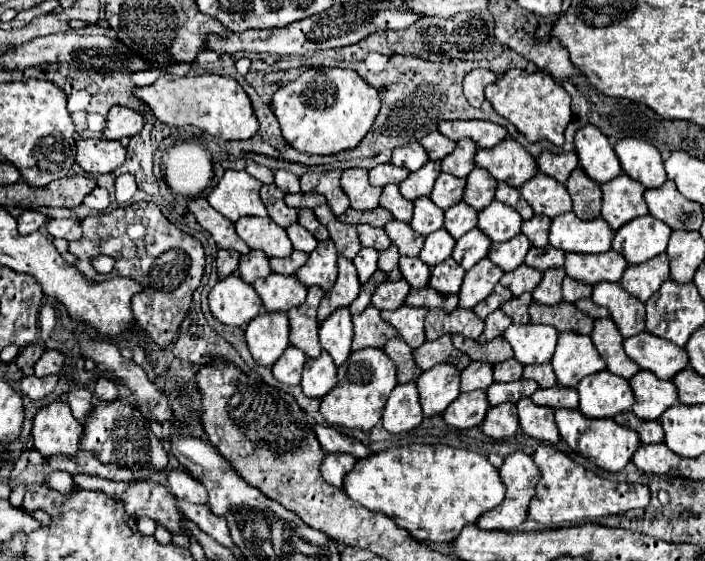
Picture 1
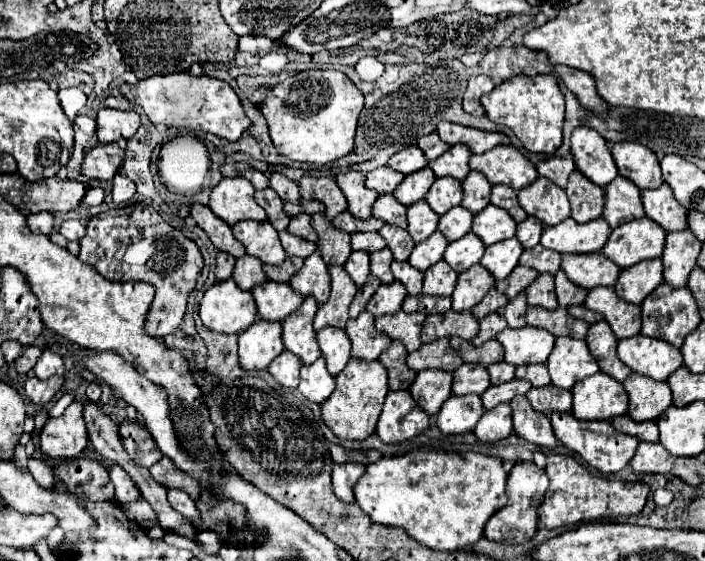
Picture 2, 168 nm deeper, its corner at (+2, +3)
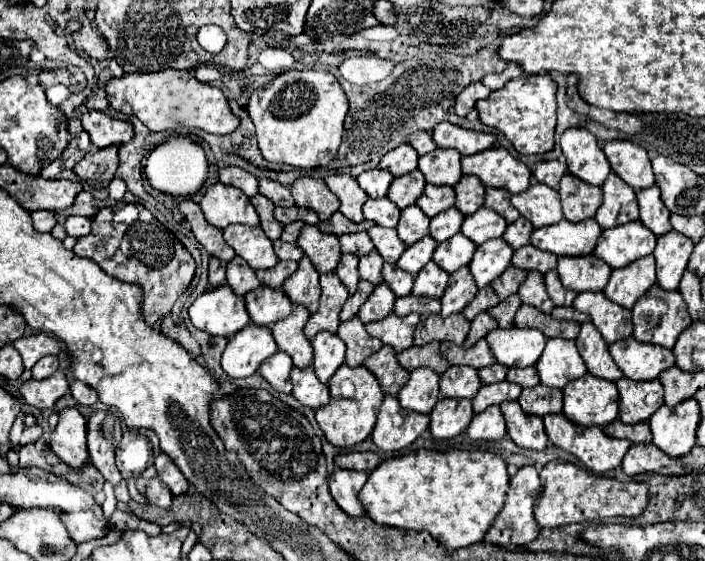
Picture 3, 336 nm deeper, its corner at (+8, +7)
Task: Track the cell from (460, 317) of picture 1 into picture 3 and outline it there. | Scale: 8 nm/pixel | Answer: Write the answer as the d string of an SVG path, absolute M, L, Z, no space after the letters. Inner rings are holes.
M462 313L440 317L440 315L424 315L414 331L414 345L422 347L430 341L452 341L462 345L470 331L470 321L464 319Z

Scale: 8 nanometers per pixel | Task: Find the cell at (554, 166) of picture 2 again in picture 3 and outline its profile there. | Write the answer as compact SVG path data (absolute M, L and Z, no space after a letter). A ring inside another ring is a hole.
M540 161L532 169L534 179L552 187L552 189L558 189L558 183L560 183L564 173L566 173L566 163L564 161Z

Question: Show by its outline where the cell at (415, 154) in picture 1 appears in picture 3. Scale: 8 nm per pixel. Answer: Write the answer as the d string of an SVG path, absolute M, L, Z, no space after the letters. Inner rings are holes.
M402 143L396 149L388 151L382 157L378 167L384 169L384 171L390 171L394 177L402 177L402 175L414 171L416 165L418 165L418 155L416 155L414 147L408 145L408 143Z

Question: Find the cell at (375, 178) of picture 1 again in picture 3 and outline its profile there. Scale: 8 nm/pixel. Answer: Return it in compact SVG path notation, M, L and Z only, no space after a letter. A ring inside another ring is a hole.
M372 169L372 171L364 171L362 175L358 175L356 181L368 193L370 199L380 199L380 197L386 197L386 191L390 183L394 181L394 177L388 175L388 171L384 169Z

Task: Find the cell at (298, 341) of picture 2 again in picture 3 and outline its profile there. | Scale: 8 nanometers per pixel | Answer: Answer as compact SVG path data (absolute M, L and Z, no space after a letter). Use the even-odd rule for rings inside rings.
M296 305L294 311L288 315L288 319L282 319L272 327L272 335L278 349L288 353L294 361L294 367L300 367L300 369L306 369L312 365L312 345L302 331L308 317L310 317L308 309Z

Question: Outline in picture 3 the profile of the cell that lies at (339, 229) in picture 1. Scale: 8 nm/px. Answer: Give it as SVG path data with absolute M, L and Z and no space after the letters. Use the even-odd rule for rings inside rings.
M304 225L296 245L304 251L306 257L310 257L312 265L320 273L334 271L340 259L340 243L334 235L324 235L318 227Z

